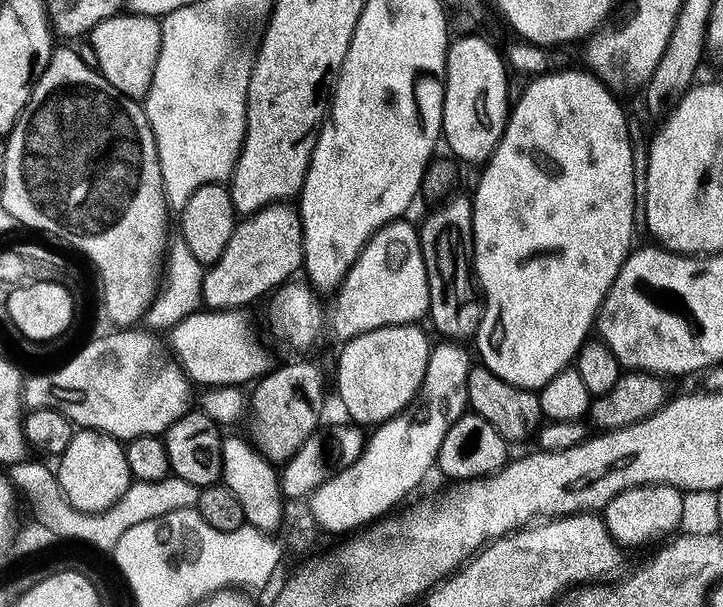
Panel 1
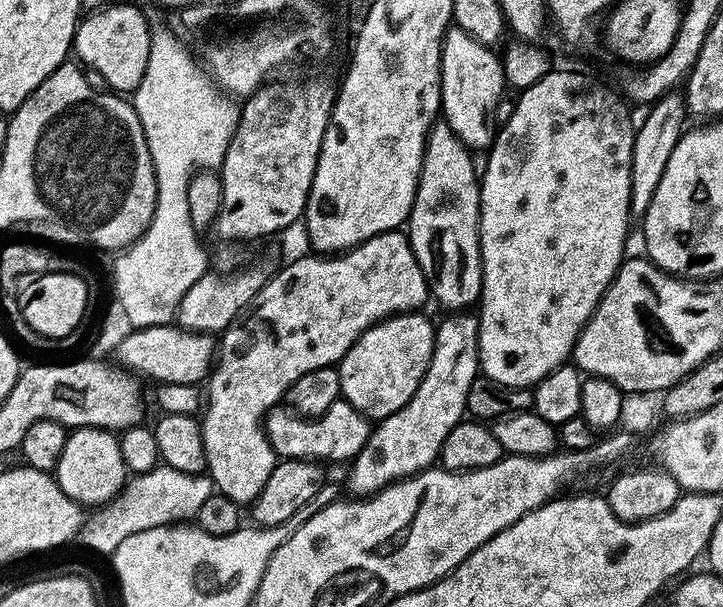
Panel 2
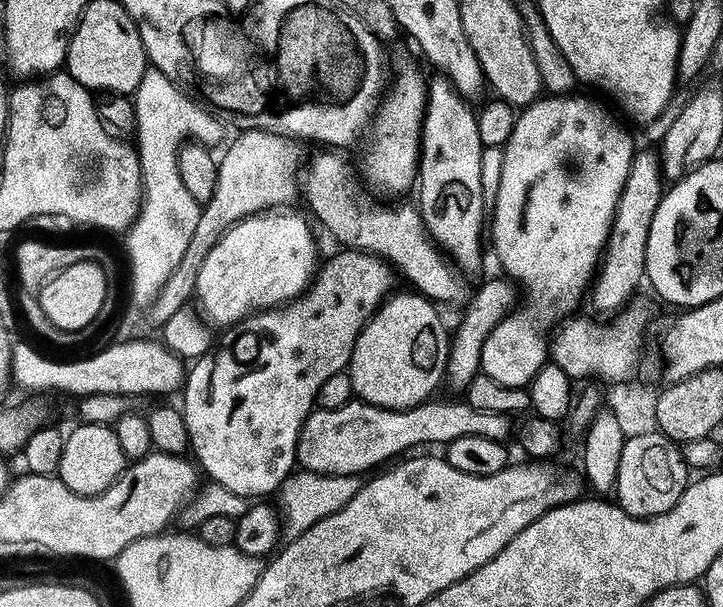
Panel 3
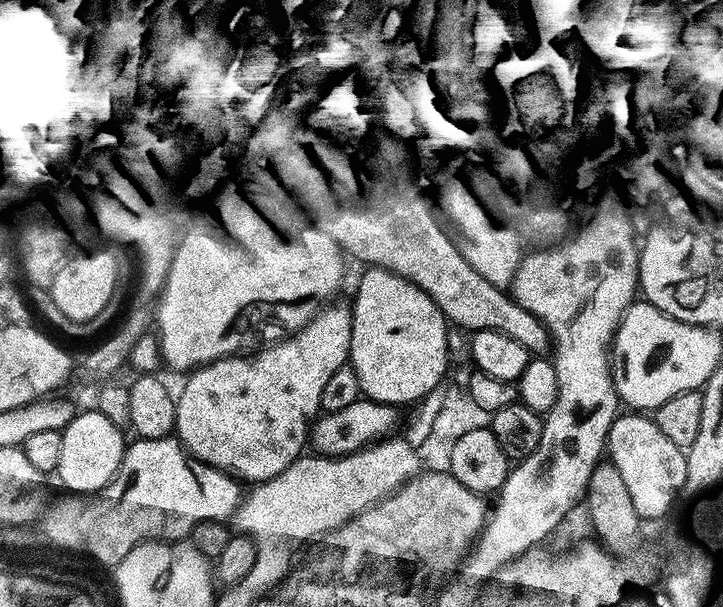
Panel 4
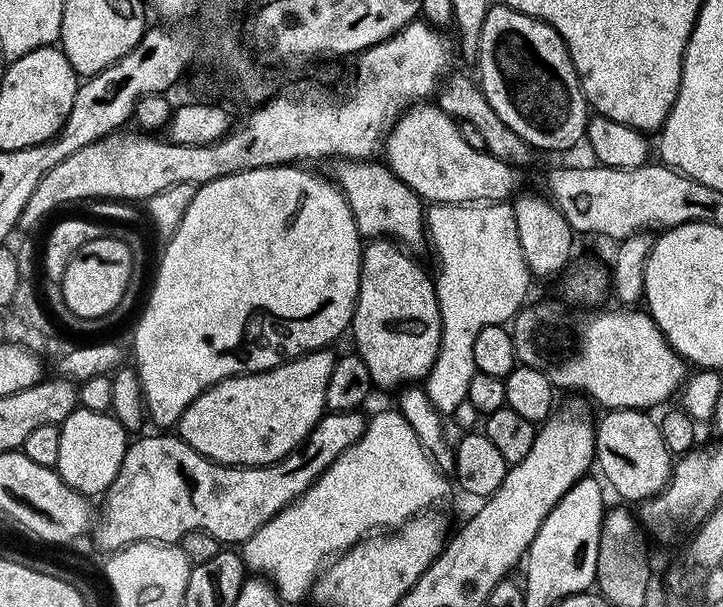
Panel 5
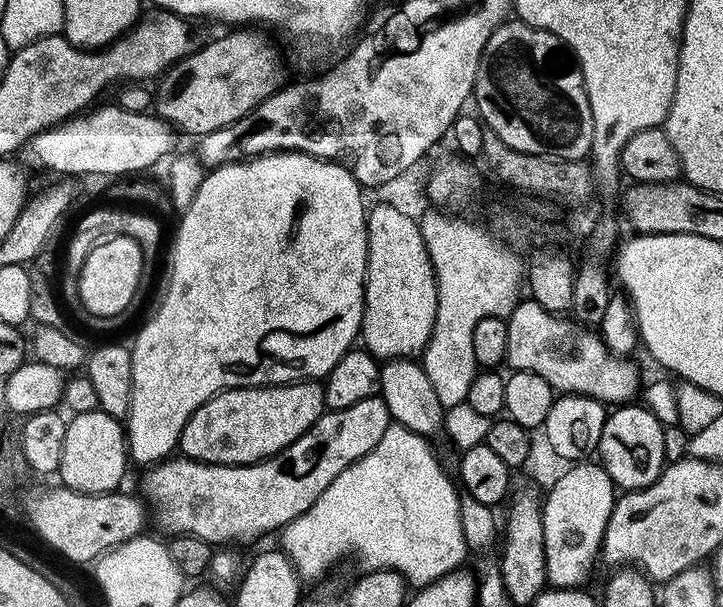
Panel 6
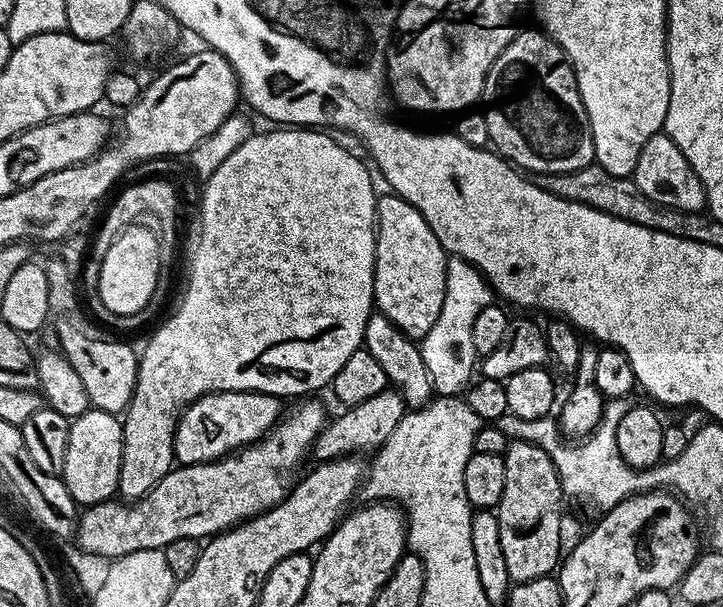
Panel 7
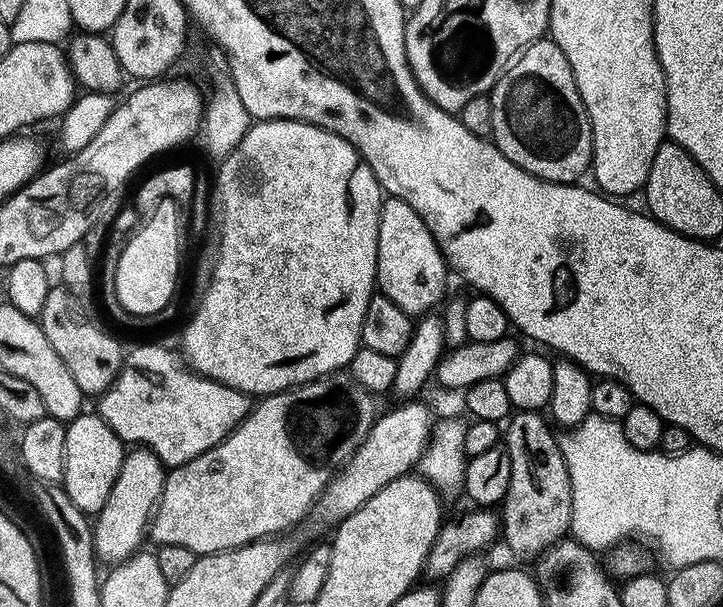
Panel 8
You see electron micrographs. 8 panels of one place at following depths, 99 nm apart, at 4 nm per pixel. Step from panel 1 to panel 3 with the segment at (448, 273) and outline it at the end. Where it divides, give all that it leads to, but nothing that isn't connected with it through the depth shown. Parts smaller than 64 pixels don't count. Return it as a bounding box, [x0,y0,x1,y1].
[417,76,486,274]

